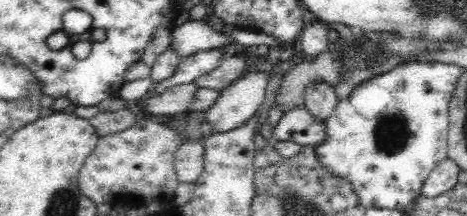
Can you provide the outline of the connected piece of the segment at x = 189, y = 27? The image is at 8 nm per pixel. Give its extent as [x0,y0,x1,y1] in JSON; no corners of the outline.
[171,20,237,60]

